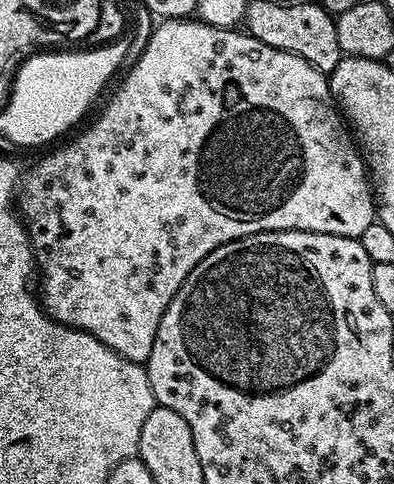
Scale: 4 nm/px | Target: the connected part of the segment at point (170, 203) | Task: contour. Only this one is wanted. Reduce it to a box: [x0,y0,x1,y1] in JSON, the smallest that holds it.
[19,19,375,363]

